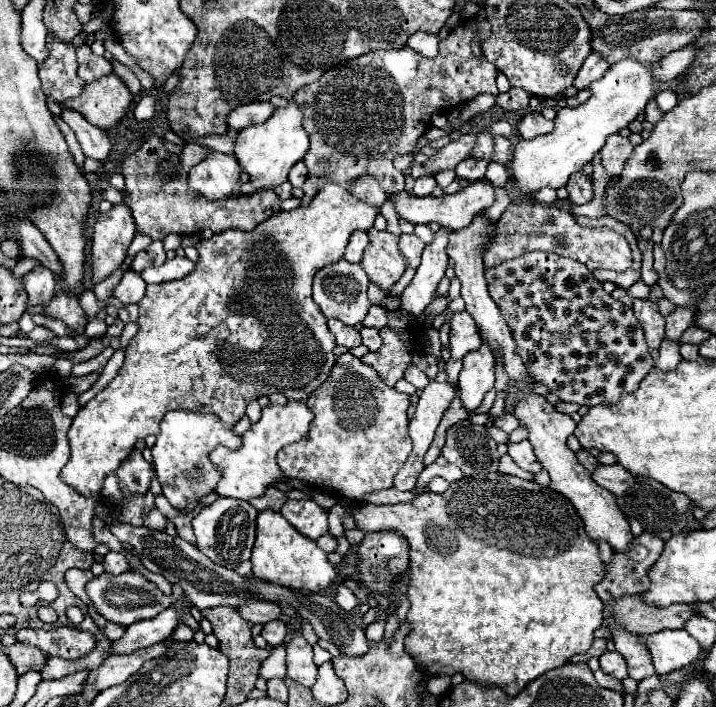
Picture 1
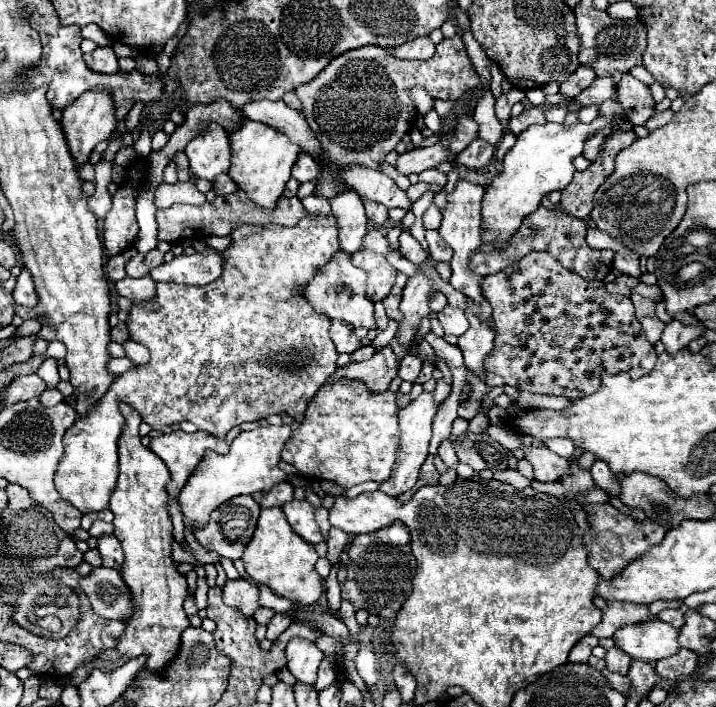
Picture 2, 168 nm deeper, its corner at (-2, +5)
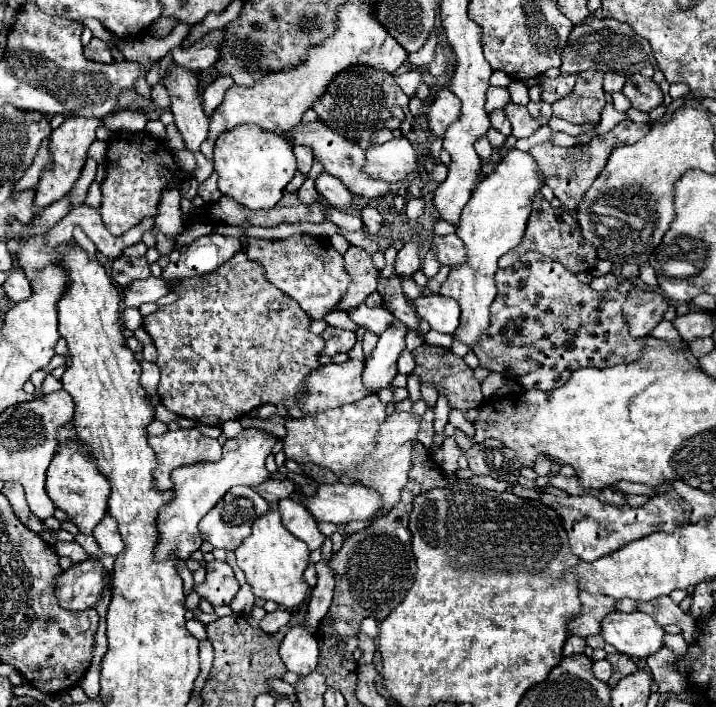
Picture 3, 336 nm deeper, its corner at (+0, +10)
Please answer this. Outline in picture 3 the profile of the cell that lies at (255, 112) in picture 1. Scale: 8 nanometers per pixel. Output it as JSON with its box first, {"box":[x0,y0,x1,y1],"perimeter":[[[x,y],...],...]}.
{"box":[286,122,390,200],"perimeter":[[[300,122],[296,124],[292,130],[286,132],[286,140],[290,144],[304,144],[308,148],[312,148],[314,158],[324,166],[324,172],[330,176],[336,176],[342,180],[344,186],[350,188],[352,194],[362,196],[366,200],[378,198],[378,196],[386,196],[390,194],[390,182],[386,180],[374,180],[364,172],[364,150],[358,144],[352,144],[348,140],[344,140],[342,136],[338,136],[336,132],[332,132],[330,128],[326,128],[322,122]]]}

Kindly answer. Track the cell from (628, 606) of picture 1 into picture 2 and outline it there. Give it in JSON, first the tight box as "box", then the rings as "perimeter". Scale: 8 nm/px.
{"box":[590,597,648,637],"perimeter":[[[594,597],[594,605],[602,611],[602,621],[598,623],[598,627],[594,627],[590,631],[590,635],[594,637],[612,637],[616,629],[632,625],[632,623],[640,623],[640,621],[648,621],[648,607],[646,605],[638,605],[638,603],[620,603],[620,601],[606,601],[602,597]]]}

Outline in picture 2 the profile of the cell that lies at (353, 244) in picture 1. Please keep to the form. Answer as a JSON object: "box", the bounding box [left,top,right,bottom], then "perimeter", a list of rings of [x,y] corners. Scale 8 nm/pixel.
{"box":[330,191,366,253],"perimeter":[[[344,191],[330,197],[332,213],[338,221],[338,243],[344,253],[356,253],[366,235],[366,213],[358,193]]]}

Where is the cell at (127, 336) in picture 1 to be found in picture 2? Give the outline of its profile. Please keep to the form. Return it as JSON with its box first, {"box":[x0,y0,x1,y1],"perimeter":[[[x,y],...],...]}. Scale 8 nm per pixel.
{"box":[124,341,150,365],"perimeter":[[[126,341],[124,343],[124,349],[128,353],[128,359],[136,365],[146,365],[150,361],[150,353],[146,347],[142,347],[140,343],[134,343],[134,341]]]}

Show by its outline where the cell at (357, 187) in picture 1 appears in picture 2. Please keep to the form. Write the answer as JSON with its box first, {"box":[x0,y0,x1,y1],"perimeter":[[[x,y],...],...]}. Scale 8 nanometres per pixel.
{"box":[364,201,388,225],"perimeter":[[[364,201],[364,207],[366,207],[366,215],[368,215],[368,219],[370,219],[372,223],[376,223],[376,225],[386,223],[386,219],[388,219],[388,209],[386,209],[384,205],[372,203],[372,201]]]}

